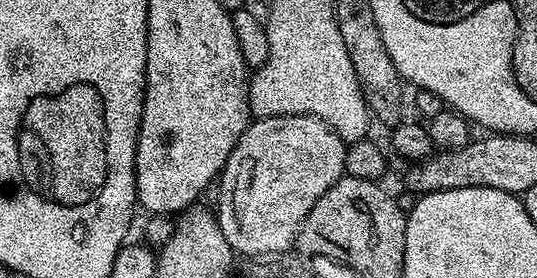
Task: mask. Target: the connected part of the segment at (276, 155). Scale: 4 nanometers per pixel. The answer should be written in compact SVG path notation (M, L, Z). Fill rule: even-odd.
M291 115L289 117L269 117L254 119L248 123L243 130L237 144L234 145L233 152L230 153L229 160L223 166L223 171L219 175L217 187L219 186L219 202L215 207L215 215L219 227L225 230L225 238L229 238L229 244L235 244L237 248L245 252L271 252L271 250L281 250L285 246L294 246L298 239L300 225L304 222L305 216L317 202L333 186L333 184L344 175L344 152L346 143L339 138L328 126L317 118L307 115Z

